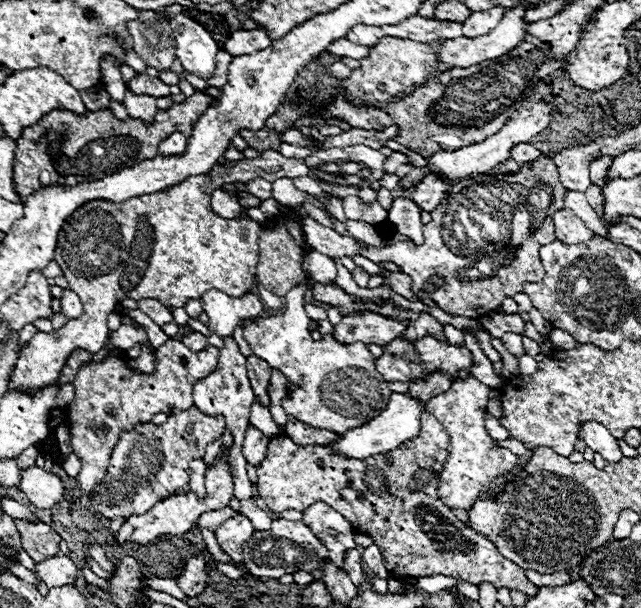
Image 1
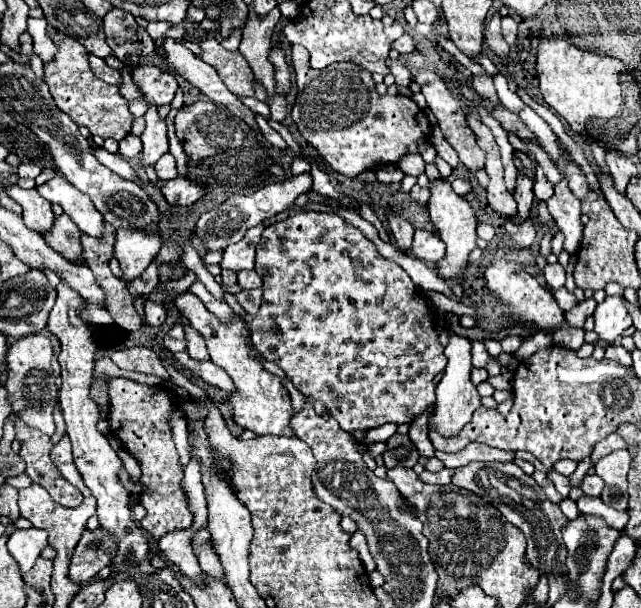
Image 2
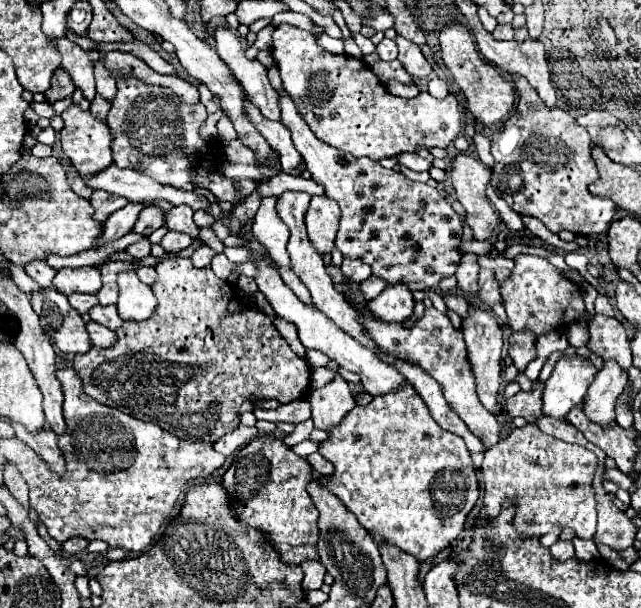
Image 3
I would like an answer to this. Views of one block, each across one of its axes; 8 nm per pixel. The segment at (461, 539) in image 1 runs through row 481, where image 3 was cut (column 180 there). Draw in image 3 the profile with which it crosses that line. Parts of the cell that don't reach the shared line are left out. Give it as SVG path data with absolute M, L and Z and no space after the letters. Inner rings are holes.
M172 258L172 260L164 260L160 264L156 264L156 272L158 272L158 278L156 282L152 284L152 292L158 300L158 306L156 306L156 312L144 320L144 322L124 322L118 330L118 342L112 346L112 348L90 348L88 354L76 354L74 358L74 370L78 372L78 376L82 378L82 390L94 398L96 402L104 404L104 406L110 406L110 408L116 408L120 412L126 412L138 420L148 420L148 422L156 422L158 426L162 426L164 430L168 430L170 434L176 434L178 438L182 440L206 440L206 442L216 442L216 438L224 436L226 432L232 432L238 424L240 424L240 414L242 412L254 412L256 408L256 400L254 398L260 398L260 400L270 400L270 398L276 398L278 402L282 404L288 404L292 400L300 400L306 396L306 388L310 390L310 368L308 368L308 362L304 358L300 358L298 354L292 352L292 348L288 346L288 342L278 334L278 330L272 326L272 320L258 308L246 304L246 306L240 306L240 310L236 312L230 312L228 310L228 304L236 298L234 294L238 294L238 288L230 282L224 282L220 280L212 268L194 268L190 258Z

